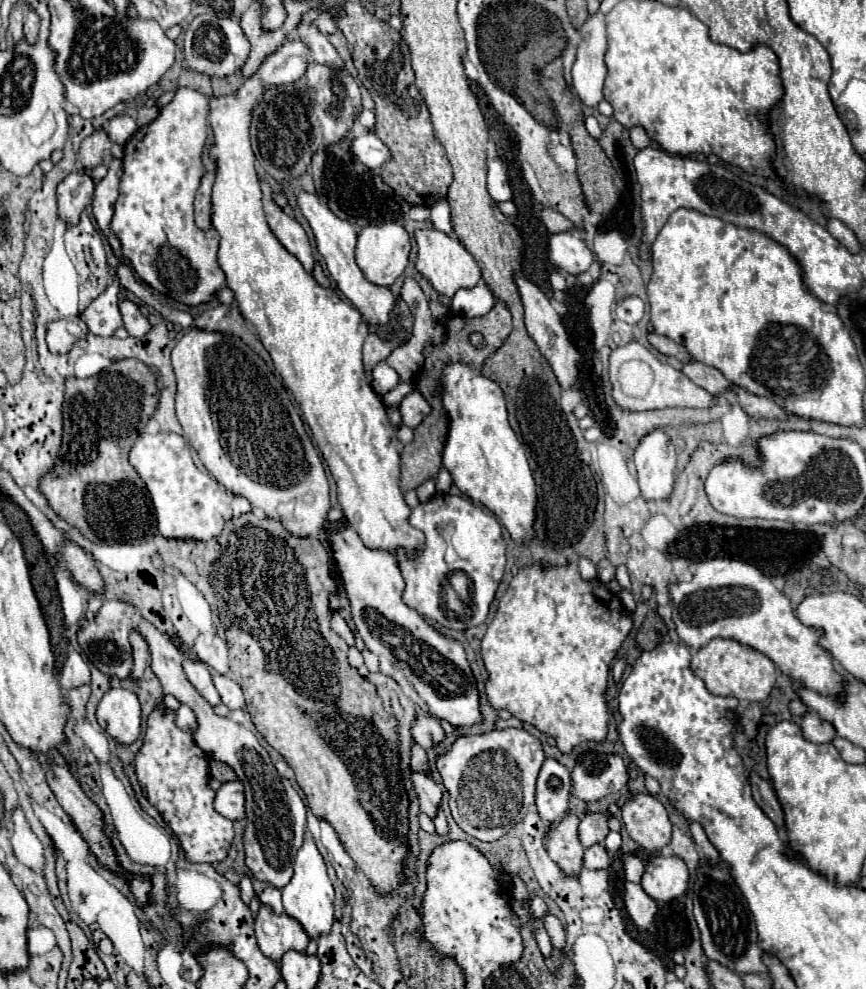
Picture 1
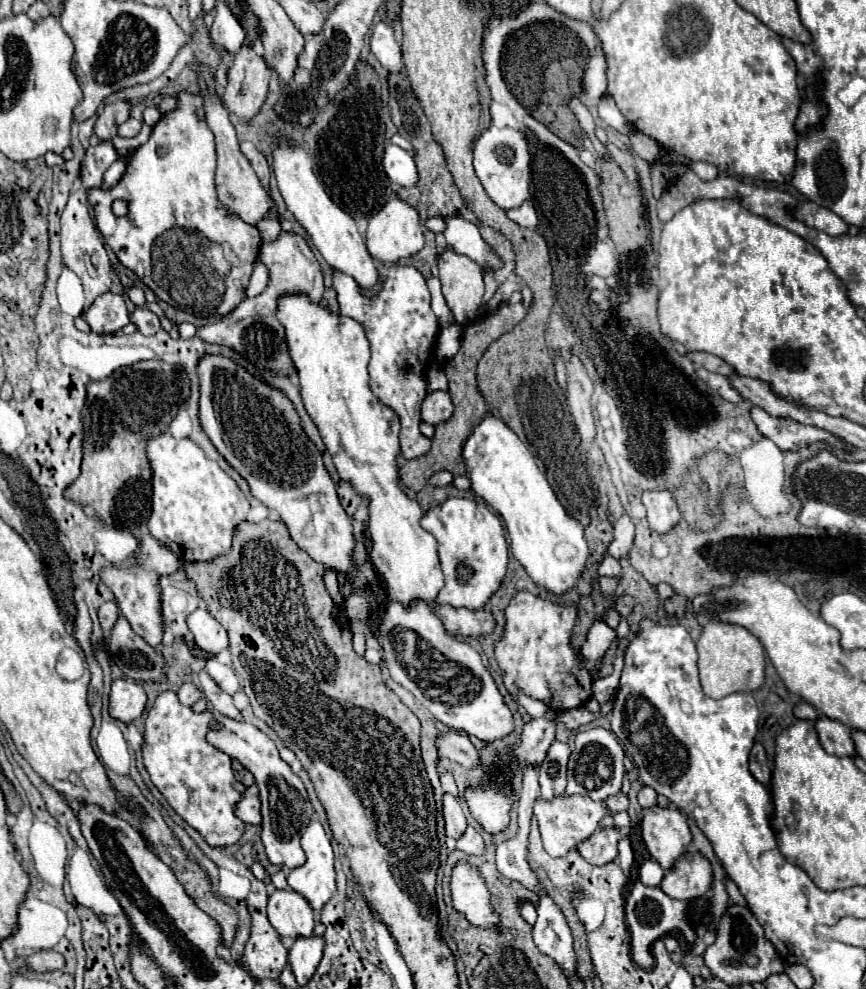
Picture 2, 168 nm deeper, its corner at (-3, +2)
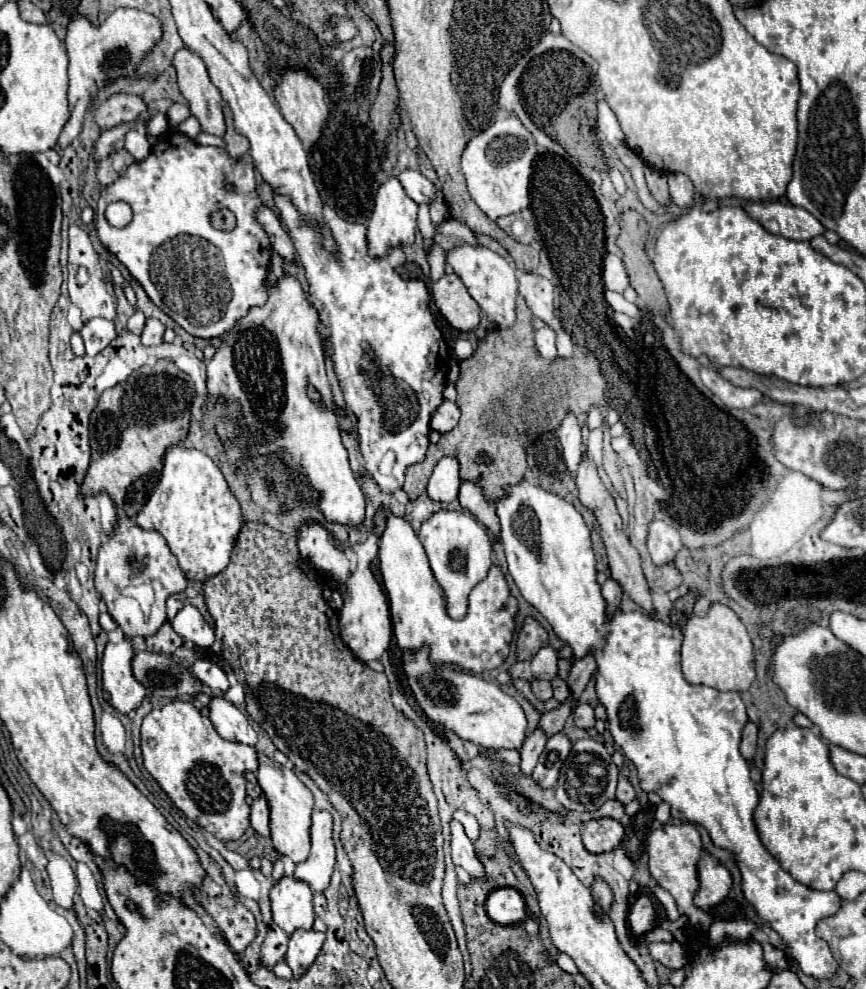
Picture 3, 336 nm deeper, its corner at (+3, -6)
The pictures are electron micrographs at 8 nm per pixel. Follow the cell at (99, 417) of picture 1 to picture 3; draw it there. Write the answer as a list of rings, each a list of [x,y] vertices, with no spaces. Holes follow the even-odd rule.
[[[160,359],[154,365],[140,367],[134,371],[124,383],[106,389],[92,415],[90,415],[90,449],[92,461],[86,473],[86,479],[80,487],[80,497],[90,497],[98,493],[106,493],[118,511],[130,519],[134,519],[144,503],[150,499],[162,471],[162,455],[170,445],[176,445],[188,433],[190,423],[190,401],[192,401],[192,383],[186,381],[186,373],[182,373],[172,361]]]

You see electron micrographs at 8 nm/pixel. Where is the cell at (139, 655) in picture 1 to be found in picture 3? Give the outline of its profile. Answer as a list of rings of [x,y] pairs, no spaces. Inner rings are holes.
[[[120,517],[118,525],[104,541],[98,551],[94,585],[102,601],[108,607],[108,613],[124,631],[126,637],[150,637],[162,623],[166,623],[164,603],[168,595],[180,593],[186,589],[186,577],[182,575],[178,561],[170,553],[164,537],[156,531],[144,531],[134,525],[128,517]]]

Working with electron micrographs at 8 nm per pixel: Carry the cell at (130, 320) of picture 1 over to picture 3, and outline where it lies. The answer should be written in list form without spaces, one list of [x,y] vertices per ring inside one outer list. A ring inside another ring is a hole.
[[[146,319],[144,331],[140,335],[142,345],[158,345],[162,343],[162,335],[164,335],[164,325],[158,319]]]

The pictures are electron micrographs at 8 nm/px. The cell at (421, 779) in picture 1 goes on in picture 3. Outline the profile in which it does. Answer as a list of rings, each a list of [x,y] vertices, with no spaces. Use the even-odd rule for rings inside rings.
[[[452,819],[452,823],[450,823],[450,833],[452,833],[450,849],[452,849],[452,861],[454,861],[454,865],[464,867],[464,869],[470,873],[470,877],[476,877],[476,879],[484,877],[484,867],[482,867],[482,863],[476,859],[474,845],[472,845],[472,841],[466,837],[464,827],[462,827],[456,819]]]

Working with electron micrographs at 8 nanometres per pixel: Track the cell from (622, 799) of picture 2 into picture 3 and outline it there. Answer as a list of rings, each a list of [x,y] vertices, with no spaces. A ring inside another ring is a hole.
[[[622,775],[620,781],[618,781],[618,787],[616,787],[616,801],[620,801],[622,805],[628,805],[632,799],[634,799],[634,789],[630,785],[630,781]]]

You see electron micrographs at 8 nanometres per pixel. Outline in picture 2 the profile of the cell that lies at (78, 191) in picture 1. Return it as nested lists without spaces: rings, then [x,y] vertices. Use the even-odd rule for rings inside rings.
[[[98,141],[86,149],[86,157],[82,161],[82,183],[84,189],[100,187],[104,171],[118,159],[118,151],[114,149],[112,141]]]

